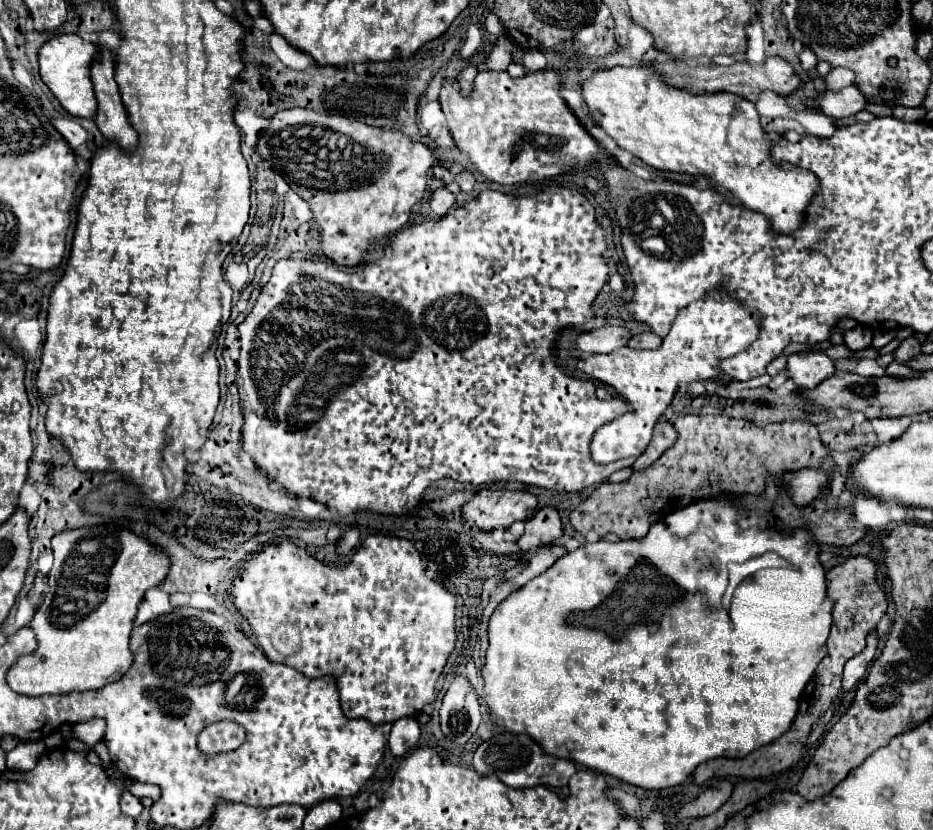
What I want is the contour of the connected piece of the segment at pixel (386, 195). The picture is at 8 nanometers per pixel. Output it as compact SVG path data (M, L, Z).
M291 108L291 110L281 110L277 112L273 118L269 118L269 128L265 128L259 136L259 142L255 146L257 154L263 158L263 160L275 160L275 170L279 170L281 174L287 174L287 182L289 186L309 204L313 216L315 216L315 222L319 226L319 234L321 234L321 252L327 260L331 260L335 266L339 268L357 268L361 262L363 262L363 256L367 254L369 246L375 242L375 238L381 238L381 236L387 236L387 234L393 234L395 230L399 230L401 226L405 226L405 222L409 220L409 214L411 214L411 208L423 198L423 192L427 188L427 172L431 166L437 164L437 158L435 154L421 142L417 140L411 140L409 136L405 136L403 132L399 130L383 130L383 128L371 128L363 122L355 122L355 120L349 120L349 118L343 118L343 116L325 116L325 114L317 114L313 110L307 110L307 108Z

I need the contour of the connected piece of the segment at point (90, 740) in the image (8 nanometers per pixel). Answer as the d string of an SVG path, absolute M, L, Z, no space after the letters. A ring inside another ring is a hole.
M89 720L89 722L79 722L77 726L73 726L73 734L83 740L87 746L95 746L97 742L103 740L103 732L107 728L105 720Z

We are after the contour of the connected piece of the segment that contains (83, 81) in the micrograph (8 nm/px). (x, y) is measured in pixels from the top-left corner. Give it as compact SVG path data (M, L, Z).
M57 34L39 50L39 74L71 116L93 118L97 114L97 98L91 84L91 64L97 58L97 52L97 44L85 42L77 34Z

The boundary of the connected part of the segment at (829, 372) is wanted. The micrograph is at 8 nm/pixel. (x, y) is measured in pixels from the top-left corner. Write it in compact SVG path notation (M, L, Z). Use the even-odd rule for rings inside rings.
M797 352L787 358L787 372L799 388L811 390L835 374L835 364L825 352Z

